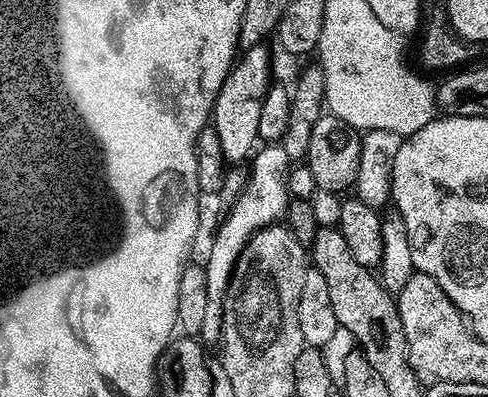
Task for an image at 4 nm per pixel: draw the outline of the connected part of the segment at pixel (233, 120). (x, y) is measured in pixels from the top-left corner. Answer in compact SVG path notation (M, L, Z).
M265 44L244 49L225 78L213 103L211 124L215 128L224 159L229 162L245 162L258 147L259 113L263 110L263 98L267 94L269 77L269 52Z

